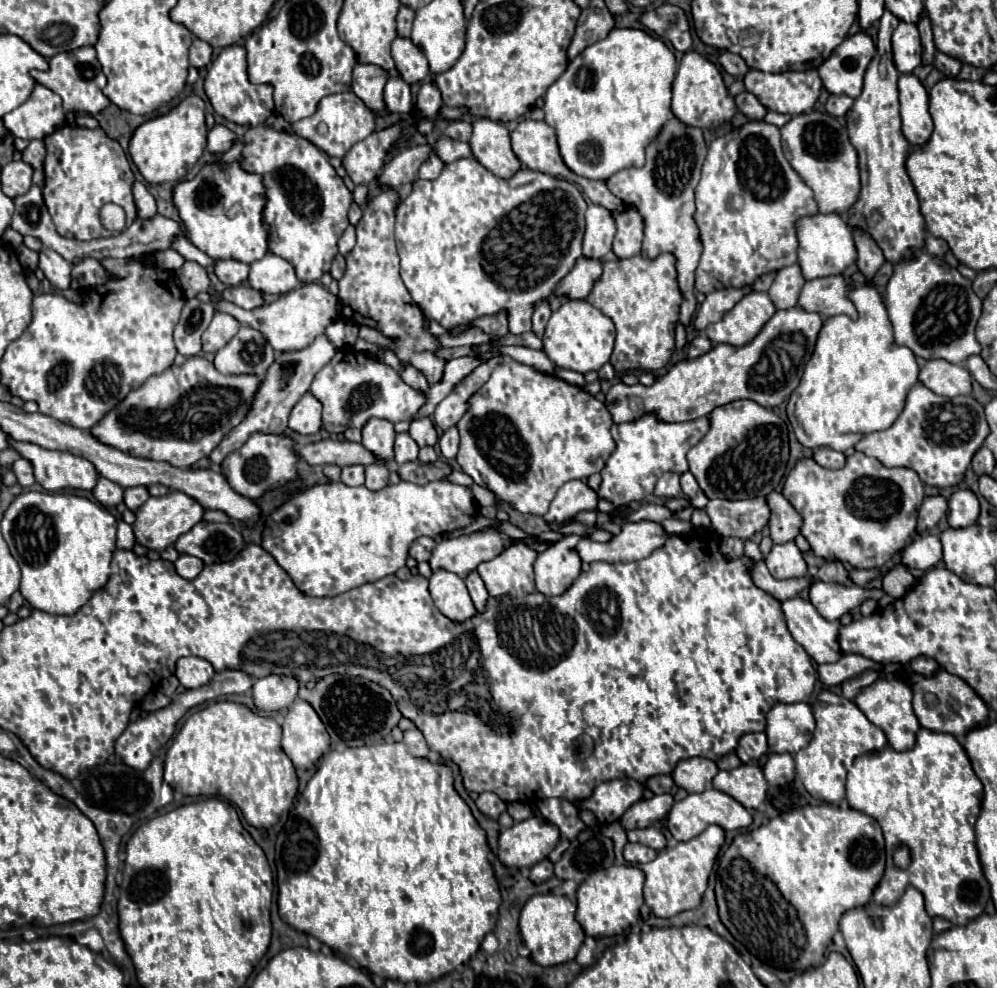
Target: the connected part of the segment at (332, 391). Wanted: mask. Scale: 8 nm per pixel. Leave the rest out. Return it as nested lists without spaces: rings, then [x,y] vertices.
[[[352,347],[340,349],[334,359],[316,373],[310,391],[324,405],[322,427],[328,433],[342,433],[348,427],[360,429],[370,417],[388,419],[390,423],[410,421],[428,399],[428,393],[406,385],[392,367]]]

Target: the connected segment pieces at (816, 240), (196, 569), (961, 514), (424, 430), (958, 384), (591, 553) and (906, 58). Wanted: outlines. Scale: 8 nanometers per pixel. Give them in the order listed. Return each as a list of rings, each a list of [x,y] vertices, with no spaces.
[[[816,213],[796,221],[798,235],[798,265],[806,279],[840,275],[846,267],[856,261],[856,247],[848,223],[838,213]]]
[[[180,555],[174,565],[176,565],[178,575],[184,579],[194,579],[204,569],[204,563],[192,555]]]
[[[960,489],[952,493],[948,501],[948,525],[950,527],[968,527],[978,519],[980,501],[974,491]]]
[[[418,417],[418,419],[412,419],[410,421],[410,437],[420,445],[434,445],[438,435],[436,435],[436,429],[434,429],[434,423],[428,419],[428,417]]]
[[[930,359],[920,369],[920,381],[936,395],[956,397],[972,391],[972,377],[964,365],[956,365],[944,359]]]
[[[624,521],[622,531],[608,543],[580,539],[578,553],[582,561],[640,561],[664,547],[666,529],[656,521]]]
[[[900,23],[892,35],[894,65],[900,73],[912,73],[922,63],[922,45],[918,27],[912,23]]]

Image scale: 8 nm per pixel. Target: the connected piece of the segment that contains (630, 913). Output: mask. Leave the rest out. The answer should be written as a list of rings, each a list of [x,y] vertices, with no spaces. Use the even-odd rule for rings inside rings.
[[[612,865],[608,869],[598,869],[592,877],[582,881],[578,887],[576,921],[582,925],[584,933],[590,937],[612,937],[634,925],[644,903],[642,885],[644,873],[634,865]]]

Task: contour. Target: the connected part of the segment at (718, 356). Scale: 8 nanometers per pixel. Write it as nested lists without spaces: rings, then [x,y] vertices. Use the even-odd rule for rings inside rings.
[[[798,305],[786,311],[776,311],[748,345],[714,345],[708,353],[696,359],[674,363],[670,371],[658,377],[650,387],[640,383],[616,383],[606,393],[604,403],[614,423],[638,421],[648,413],[656,415],[660,421],[680,423],[704,417],[712,409],[736,399],[752,399],[758,405],[772,409],[786,401],[798,387],[820,329],[822,317],[818,313],[808,313]]]

